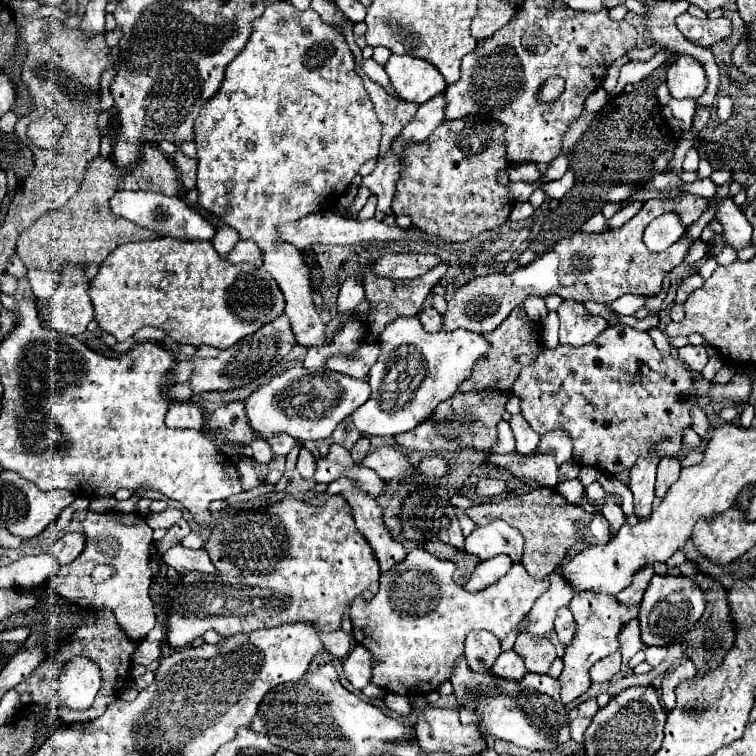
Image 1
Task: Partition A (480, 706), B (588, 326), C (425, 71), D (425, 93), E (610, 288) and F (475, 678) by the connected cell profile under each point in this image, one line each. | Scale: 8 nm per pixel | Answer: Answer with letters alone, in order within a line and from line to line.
A F
B
C D
E

